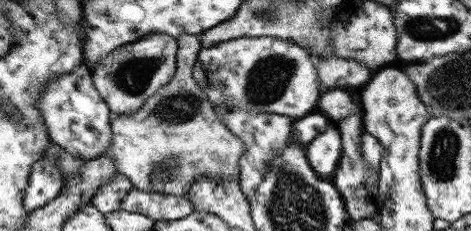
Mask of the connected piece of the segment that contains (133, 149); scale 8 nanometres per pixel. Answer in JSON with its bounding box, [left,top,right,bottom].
[105,33,246,196]

